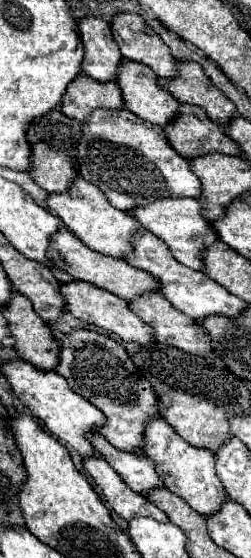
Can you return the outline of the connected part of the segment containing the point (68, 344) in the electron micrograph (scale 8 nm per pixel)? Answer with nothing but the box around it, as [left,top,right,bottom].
[55,328,157,452]

